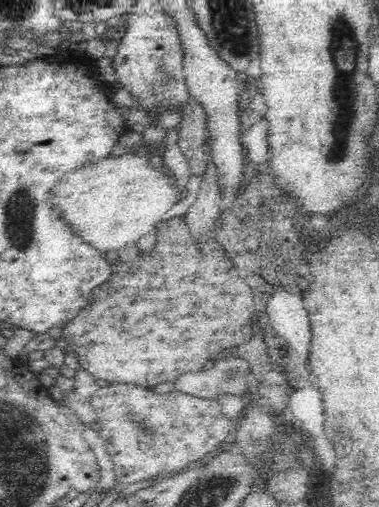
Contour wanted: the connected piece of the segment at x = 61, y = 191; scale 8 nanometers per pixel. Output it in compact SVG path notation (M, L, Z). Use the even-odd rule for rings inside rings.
M140 154L120 155L120 157L98 158L88 162L84 167L76 171L70 171L58 181L58 187L54 187L54 199L58 199L60 212L66 211L64 218L70 222L70 226L76 228L80 238L86 239L92 247L98 251L115 252L120 248L137 243L137 241L162 219L162 215L172 209L180 201L180 187L176 185L176 177L171 171L162 171L158 167L152 167L147 156Z

